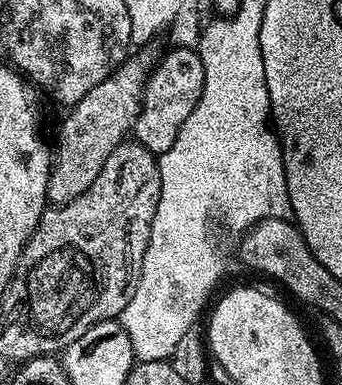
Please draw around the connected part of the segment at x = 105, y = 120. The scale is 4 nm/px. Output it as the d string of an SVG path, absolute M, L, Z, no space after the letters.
M131 54L100 85L88 89L80 101L69 108L66 120L58 127L58 140L52 143L50 180L46 190L51 204L61 205L76 201L104 169L112 151L133 132L134 122L142 108L142 94L146 78L152 70L152 59L146 55Z

